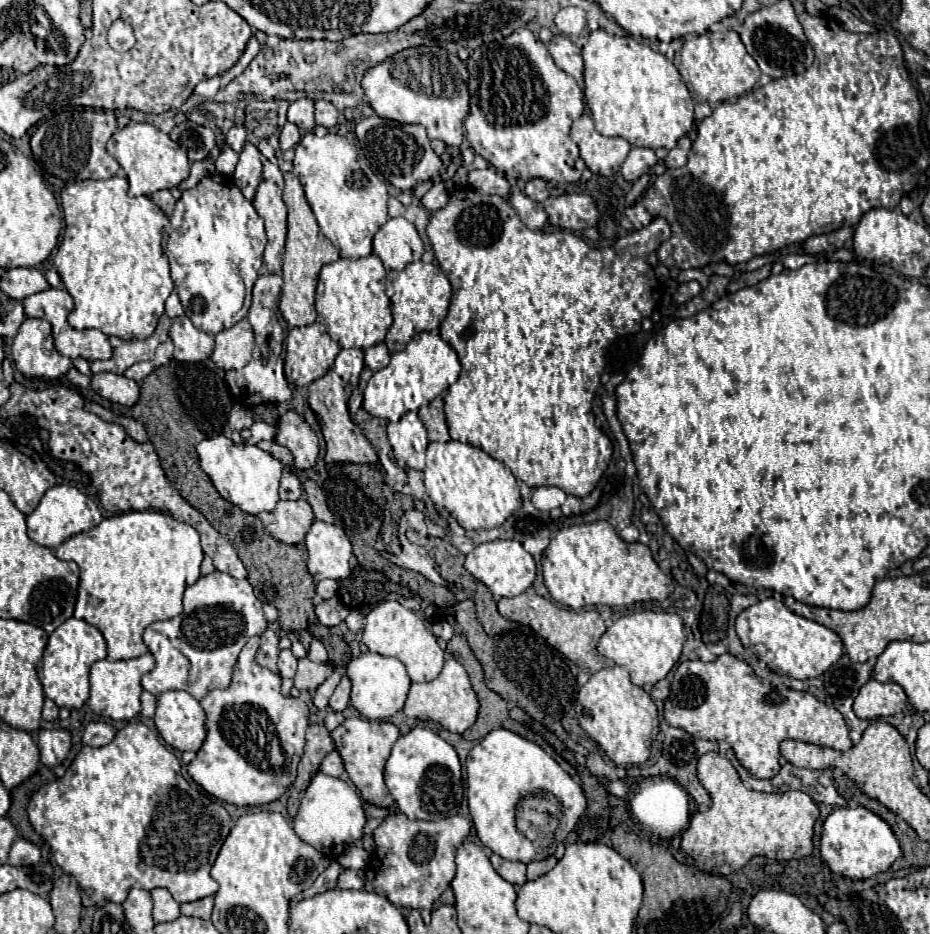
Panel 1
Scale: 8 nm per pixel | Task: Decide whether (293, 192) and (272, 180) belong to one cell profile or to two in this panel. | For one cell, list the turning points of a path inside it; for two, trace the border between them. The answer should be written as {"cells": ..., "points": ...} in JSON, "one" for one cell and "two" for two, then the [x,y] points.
{"cells":"two","points":[[282,271],[283,256],[285,253],[285,242],[287,236],[287,207],[283,200],[283,192],[285,187],[283,174]]}

